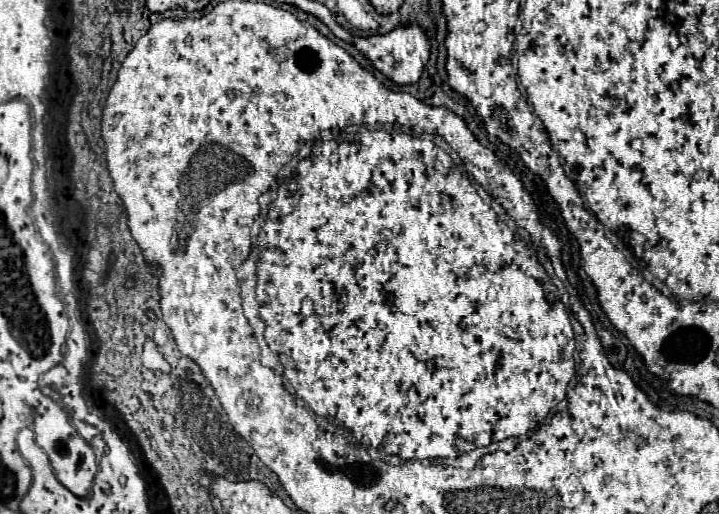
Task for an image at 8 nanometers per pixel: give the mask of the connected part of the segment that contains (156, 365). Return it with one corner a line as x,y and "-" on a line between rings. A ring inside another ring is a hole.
151,340
145,342
145,350
143,350
141,358
143,358
143,364
151,370
161,370
161,372
169,370
169,364
163,360
163,356
157,352
155,342
151,342

